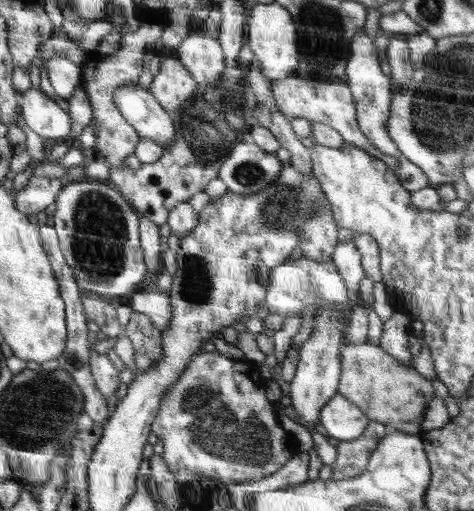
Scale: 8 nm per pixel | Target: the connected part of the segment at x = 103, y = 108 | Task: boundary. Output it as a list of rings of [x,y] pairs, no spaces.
[[[140,23],[138,31],[126,32],[123,35],[124,43],[116,53],[102,60],[100,64],[87,66],[84,70],[84,84],[89,96],[91,107],[93,108],[93,120],[98,124],[96,131],[96,145],[94,152],[100,160],[105,160],[108,167],[125,167],[125,158],[135,151],[136,144],[140,140],[140,135],[136,129],[120,114],[113,99],[113,92],[119,86],[136,85],[140,78],[140,73],[144,71],[144,58],[148,56],[145,52],[148,43],[154,44],[162,34],[163,26],[159,24]]]

